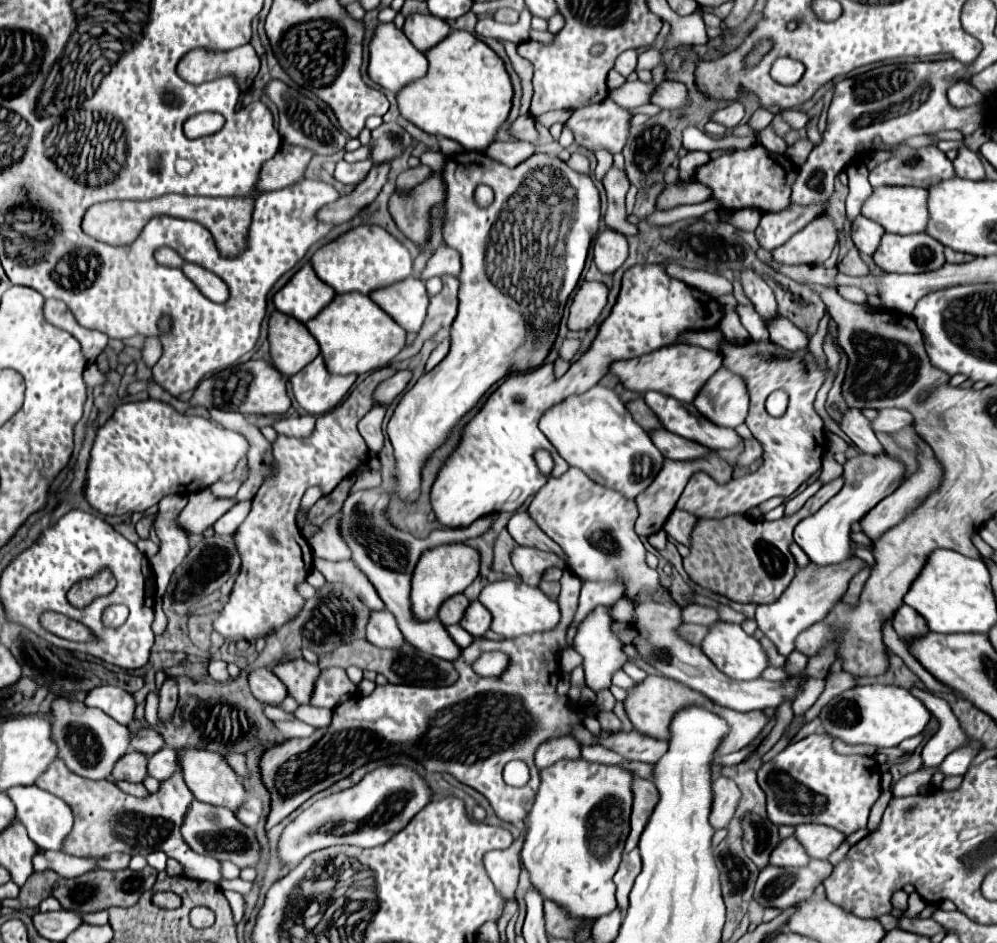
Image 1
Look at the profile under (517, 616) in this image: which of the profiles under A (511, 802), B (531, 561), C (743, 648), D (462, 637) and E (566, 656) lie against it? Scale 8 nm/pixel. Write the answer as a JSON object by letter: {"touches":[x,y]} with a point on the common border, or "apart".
{"A":{"touches":[539,632]},"B":{"touches":[527,583]},"C":"apart","D":"apart","E":"apart"}

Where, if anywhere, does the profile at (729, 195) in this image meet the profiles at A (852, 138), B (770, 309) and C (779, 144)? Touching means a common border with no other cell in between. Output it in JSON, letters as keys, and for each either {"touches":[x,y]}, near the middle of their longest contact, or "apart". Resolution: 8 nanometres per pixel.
{"A":{"touches":[792,184]},"B":"apart","C":{"touches":[769,149]}}

